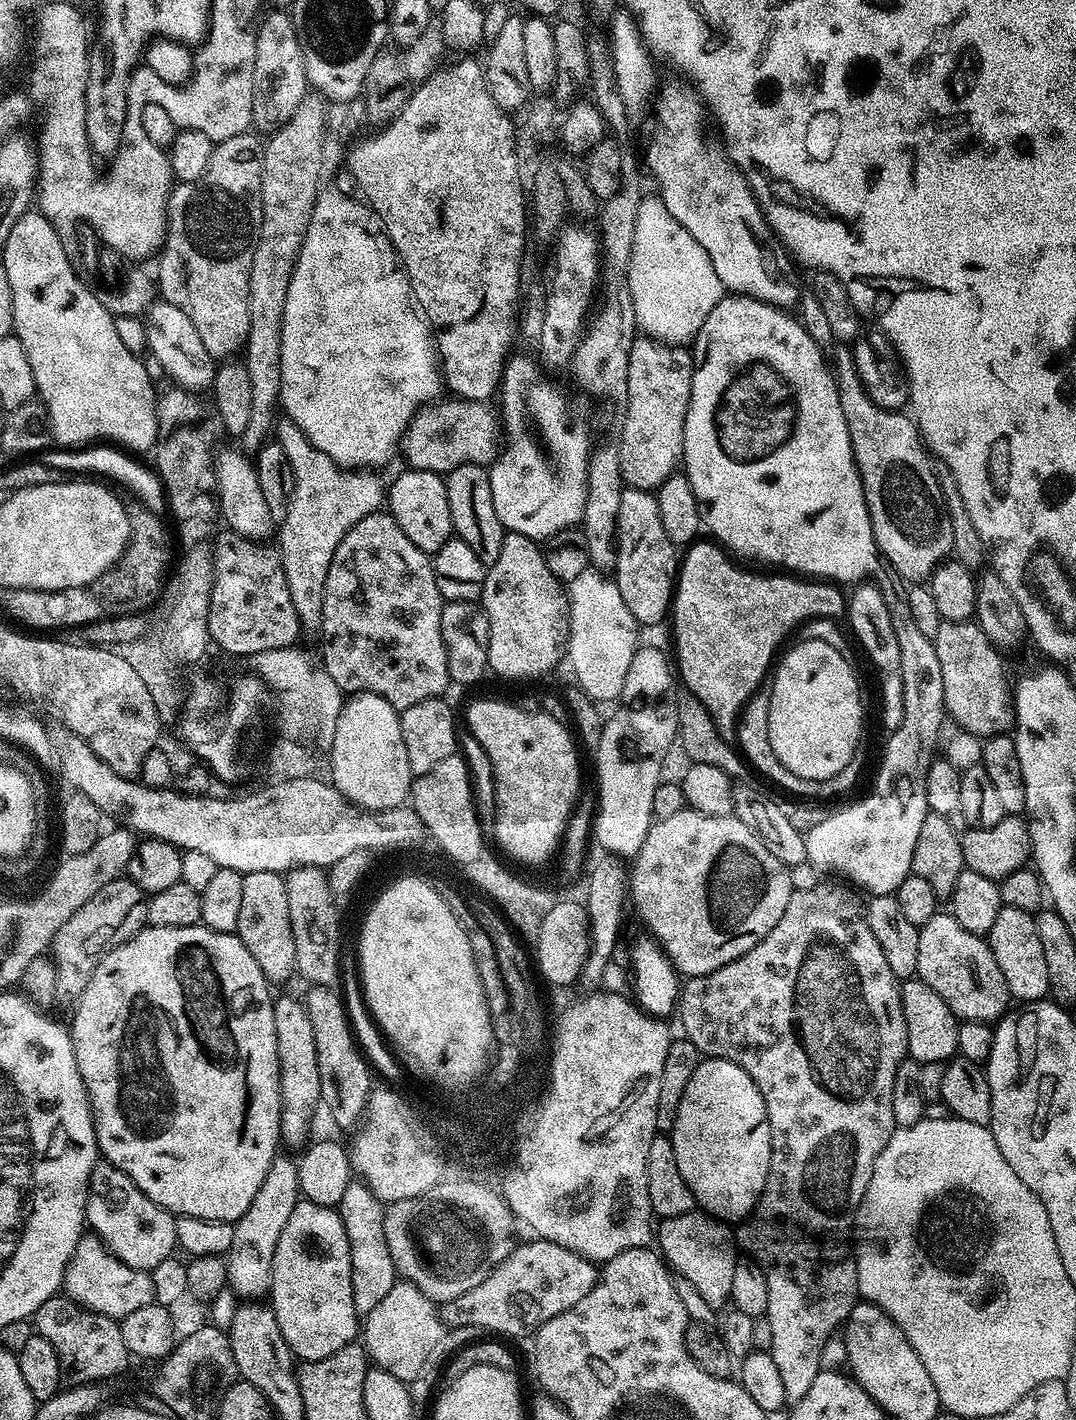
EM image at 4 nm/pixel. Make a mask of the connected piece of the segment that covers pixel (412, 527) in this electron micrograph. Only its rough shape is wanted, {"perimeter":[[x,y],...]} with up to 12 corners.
{"perimeter":[[405,471],[387,511],[418,550],[454,536],[445,477]]}

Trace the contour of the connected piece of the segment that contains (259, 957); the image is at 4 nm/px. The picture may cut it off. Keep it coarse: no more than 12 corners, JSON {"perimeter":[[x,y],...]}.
{"perimeter":[[245,872],[235,936],[269,982],[296,972],[284,876]]}

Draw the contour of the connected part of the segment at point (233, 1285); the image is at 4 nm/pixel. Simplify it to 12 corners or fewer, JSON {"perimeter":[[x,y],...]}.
{"perimeter":[[278,1154],[234,1222],[228,1288],[271,1289],[274,1250],[301,1198],[297,1161]]}

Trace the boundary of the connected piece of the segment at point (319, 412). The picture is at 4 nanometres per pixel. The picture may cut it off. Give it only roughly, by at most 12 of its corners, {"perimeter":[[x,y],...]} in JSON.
{"perimeter":[[321,191],[282,318],[283,415],[380,470],[438,353],[373,213]]}

